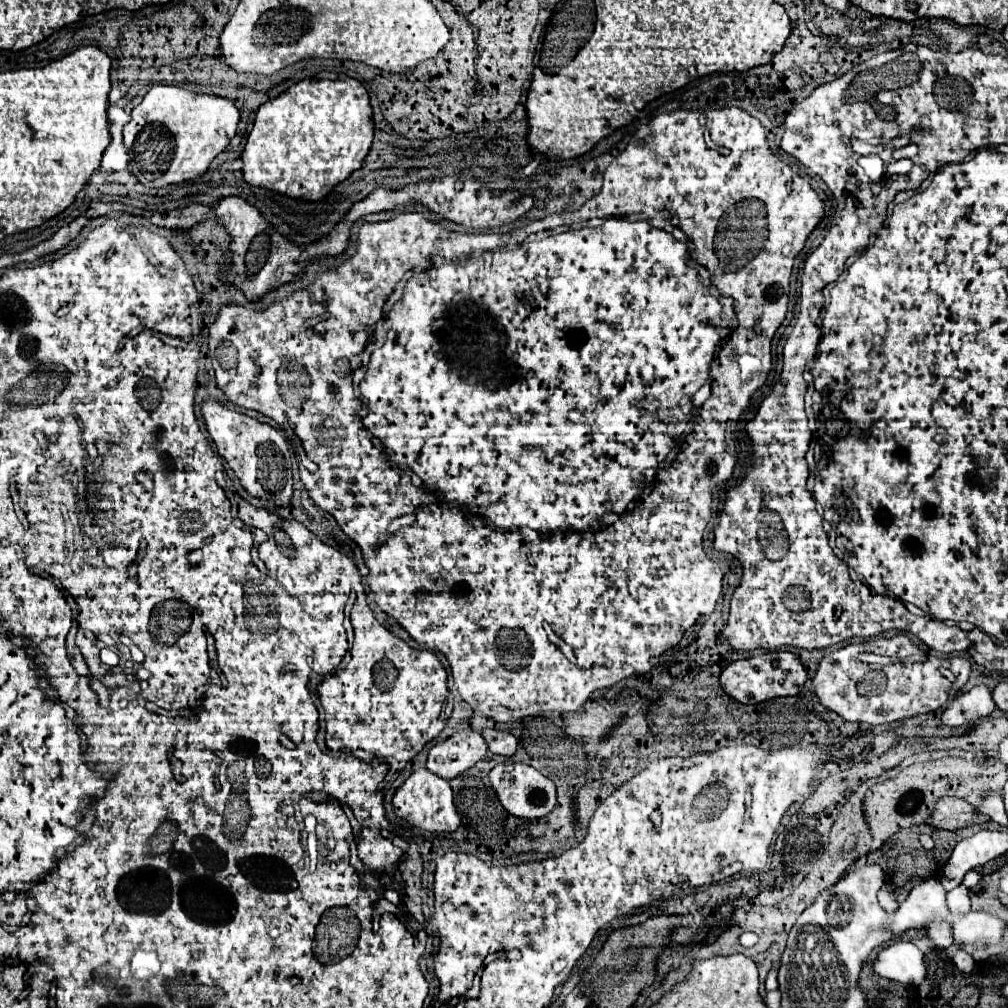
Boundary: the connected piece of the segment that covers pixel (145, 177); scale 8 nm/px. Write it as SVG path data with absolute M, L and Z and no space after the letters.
M155 84L141 104L131 112L131 122L123 128L123 140L129 148L131 170L137 180L149 188L193 180L203 174L211 160L227 148L235 136L239 110L229 98L199 92L193 84L169 86Z

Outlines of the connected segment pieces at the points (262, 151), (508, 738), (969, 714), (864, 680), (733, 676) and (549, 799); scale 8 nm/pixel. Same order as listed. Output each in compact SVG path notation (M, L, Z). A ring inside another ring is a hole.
M319 72L259 106L241 154L243 178L251 186L269 188L293 198L321 200L335 184L363 166L371 140L373 112L365 86L347 74Z
M485 728L483 738L489 744L489 750L493 754L501 756L513 756L517 752L517 738L507 732L507 730L495 730L495 728Z
M973 686L969 692L953 698L953 702L943 710L941 722L945 726L973 724L979 718L989 716L993 710L995 702L991 698L991 690L987 686Z
M905 634L847 644L829 652L813 676L819 702L851 722L887 724L941 708L969 680L971 662L963 656L937 658L915 646ZM875 670L881 670L877 674Z
M785 650L765 652L761 656L753 656L747 660L735 660L729 666L725 666L721 672L721 686L727 692L727 696L743 704L757 704L779 696L795 696L801 692L805 680L807 680L807 672L801 660L793 652L785 652Z
M497 764L491 774L491 786L495 788L497 796L499 796L499 802L503 804L503 808L513 814L513 816L519 816L519 818L527 818L527 820L535 820L535 818L543 818L547 816L555 804L557 804L557 798L555 798L555 784L543 776L539 770L535 770L533 766L529 764L513 764L513 770L507 772L503 764Z

